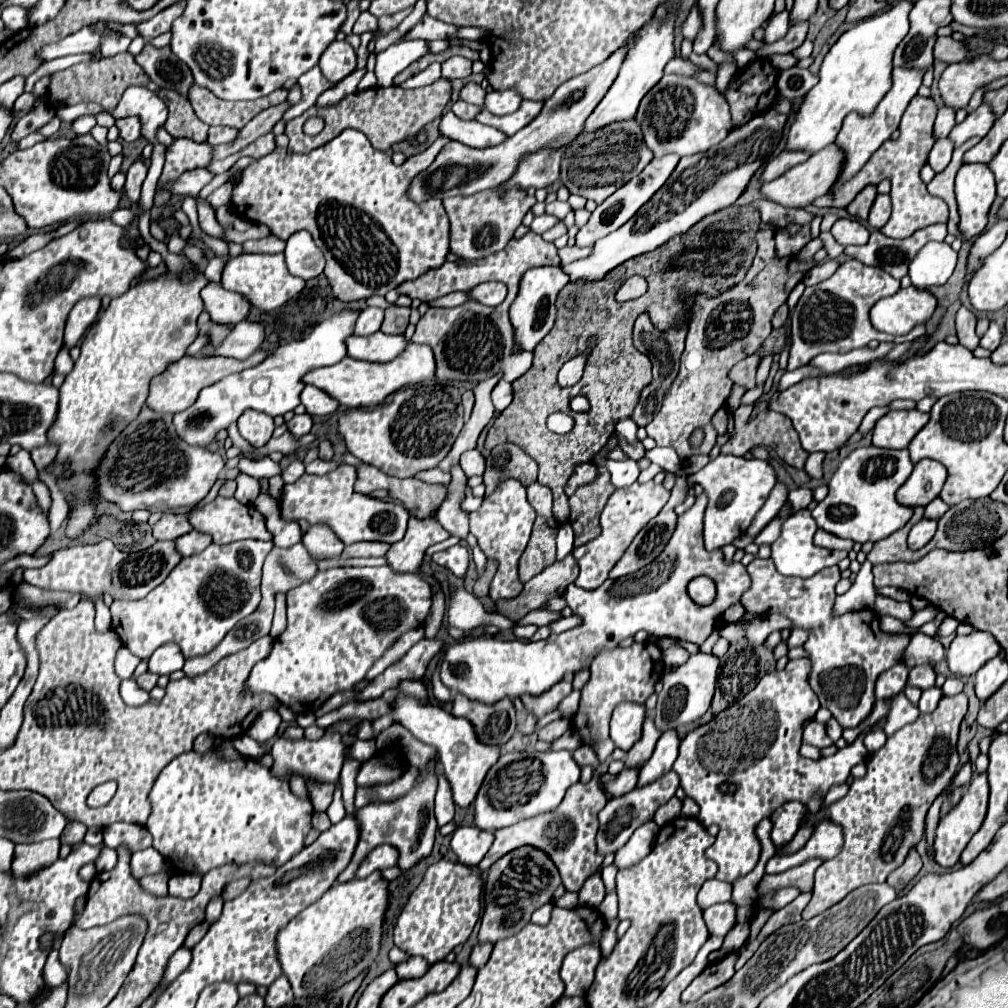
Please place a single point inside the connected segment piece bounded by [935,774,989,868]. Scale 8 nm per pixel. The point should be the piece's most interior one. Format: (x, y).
(955, 830)

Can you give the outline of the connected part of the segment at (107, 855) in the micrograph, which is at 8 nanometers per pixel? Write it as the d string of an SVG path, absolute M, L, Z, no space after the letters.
M105 848L99 856L99 860L95 862L97 866L97 872L103 872L103 870L111 870L113 866L117 866L117 852L111 850L111 848Z

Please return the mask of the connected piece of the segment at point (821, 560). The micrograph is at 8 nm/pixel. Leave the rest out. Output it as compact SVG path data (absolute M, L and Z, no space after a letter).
M805 508L791 515L784 522L779 538L771 545L771 558L777 566L777 570L781 570L781 574L785 574L785 576L807 578L807 576L813 576L827 566L841 562L847 556L845 550L827 550L827 548L815 546L813 537L817 531L817 525L812 515L807 516L807 512L811 514L811 511Z

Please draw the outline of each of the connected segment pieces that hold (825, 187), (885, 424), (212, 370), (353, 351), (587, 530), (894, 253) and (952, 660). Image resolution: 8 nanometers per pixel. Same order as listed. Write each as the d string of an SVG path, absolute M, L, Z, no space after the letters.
M831 144L827 148L823 148L821 152L817 152L813 158L809 158L807 162L803 164L797 164L793 166L791 170L787 170L783 176L779 176L777 180L773 182L767 182L761 186L761 194L779 204L779 206L785 206L785 208L793 208L793 210L801 210L805 206L809 206L817 196L823 196L829 192L829 188L833 186L833 182L837 180L837 174L841 170L841 160L843 160L843 154L841 150Z
M891 410L881 416L873 430L873 446L907 448L913 436L927 424L929 414L919 410Z
M257 350L255 354L251 354L247 360L237 360L237 358L201 358L201 356L183 356L181 360L177 362L171 362L165 372L157 374L151 378L151 390L149 390L149 396L147 396L147 406L159 414L175 414L175 412L181 412L185 408L189 408L199 390L205 388L205 386L211 386L213 382L219 382L221 378L229 376L229 374L237 374L245 368L251 368L251 366L257 366L263 358L267 356L267 350Z
M377 332L371 336L349 336L347 338L347 354L355 360L369 360L369 362L389 362L397 358L397 354L405 352L409 344L405 334L385 334Z
M598 465L599 476L593 484L577 488L573 496L569 496L571 516L569 522L574 530L574 548L587 544L589 540L601 534L599 514L616 488L610 482L610 473L603 465Z
M933 224L913 232L909 238L889 238L881 230L873 230L871 238L863 246L847 246L845 254L867 264L889 272L893 278L901 280L907 274L907 264L917 256L917 252L931 240L945 240L947 226Z
M971 632L967 636L955 636L947 648L947 664L955 676L971 676L997 654L999 644L989 632Z

